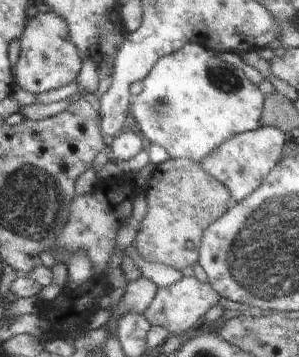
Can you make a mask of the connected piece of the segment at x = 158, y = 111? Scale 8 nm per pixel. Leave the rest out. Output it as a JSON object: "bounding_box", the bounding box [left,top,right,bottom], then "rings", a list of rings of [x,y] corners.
{"bounding_box":[130,44,265,162],"rings":[[[186,44],[182,49],[161,57],[142,83],[142,91],[130,98],[130,122],[148,143],[162,146],[170,158],[200,162],[229,137],[260,127],[265,95],[246,77],[242,68],[220,60],[215,52],[203,45]]]}

